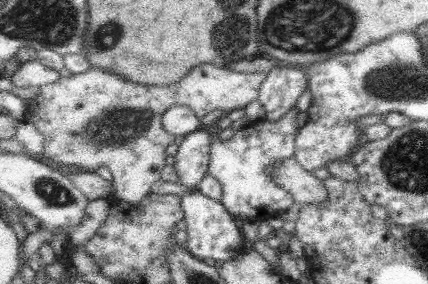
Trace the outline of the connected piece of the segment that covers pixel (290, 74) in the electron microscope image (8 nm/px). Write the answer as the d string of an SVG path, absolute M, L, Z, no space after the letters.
M278 64L271 69L259 89L258 97L265 109L265 120L279 121L291 109L296 109L296 103L308 85L308 75L292 65Z

